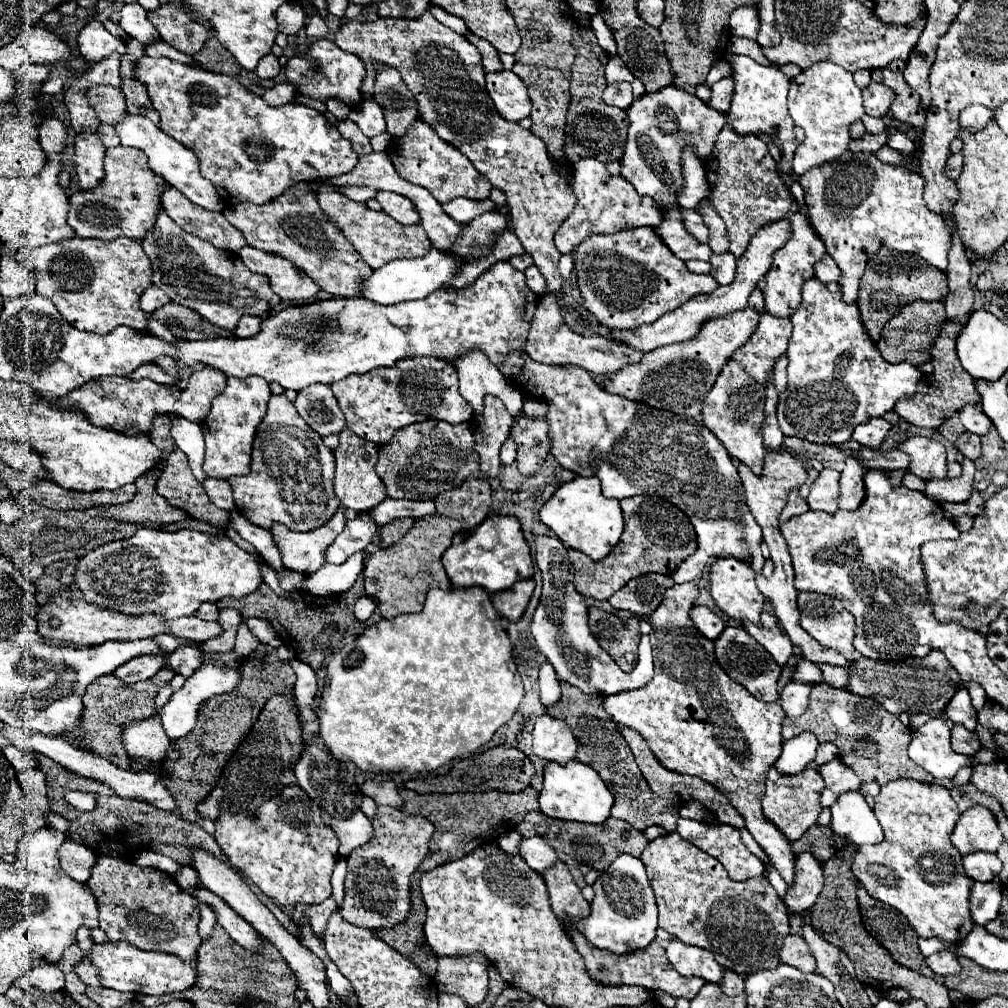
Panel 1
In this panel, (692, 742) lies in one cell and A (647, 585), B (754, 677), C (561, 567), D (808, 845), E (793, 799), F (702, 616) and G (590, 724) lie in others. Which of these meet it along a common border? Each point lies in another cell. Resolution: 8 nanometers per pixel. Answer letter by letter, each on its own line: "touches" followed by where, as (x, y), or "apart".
A: touches (662, 599)
B: touches (737, 681)
C: touches (649, 681)
D: touches (792, 850)
E: touches (764, 814)
F: touches (696, 626)
G: touches (607, 713)

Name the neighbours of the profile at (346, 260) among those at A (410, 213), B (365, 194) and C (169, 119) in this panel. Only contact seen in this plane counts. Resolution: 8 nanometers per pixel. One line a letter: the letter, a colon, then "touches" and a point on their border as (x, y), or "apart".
A: apart
B: apart
C: touches (269, 199)

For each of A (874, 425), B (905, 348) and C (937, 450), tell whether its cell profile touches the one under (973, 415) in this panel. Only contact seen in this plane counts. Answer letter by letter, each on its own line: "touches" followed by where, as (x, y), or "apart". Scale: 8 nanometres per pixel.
A: apart
B: apart
C: apart

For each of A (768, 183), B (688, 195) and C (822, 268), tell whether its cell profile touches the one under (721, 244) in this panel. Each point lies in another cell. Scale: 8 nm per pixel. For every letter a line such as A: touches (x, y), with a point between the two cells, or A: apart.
A: touches (722, 221)
B: touches (701, 201)
C: apart

